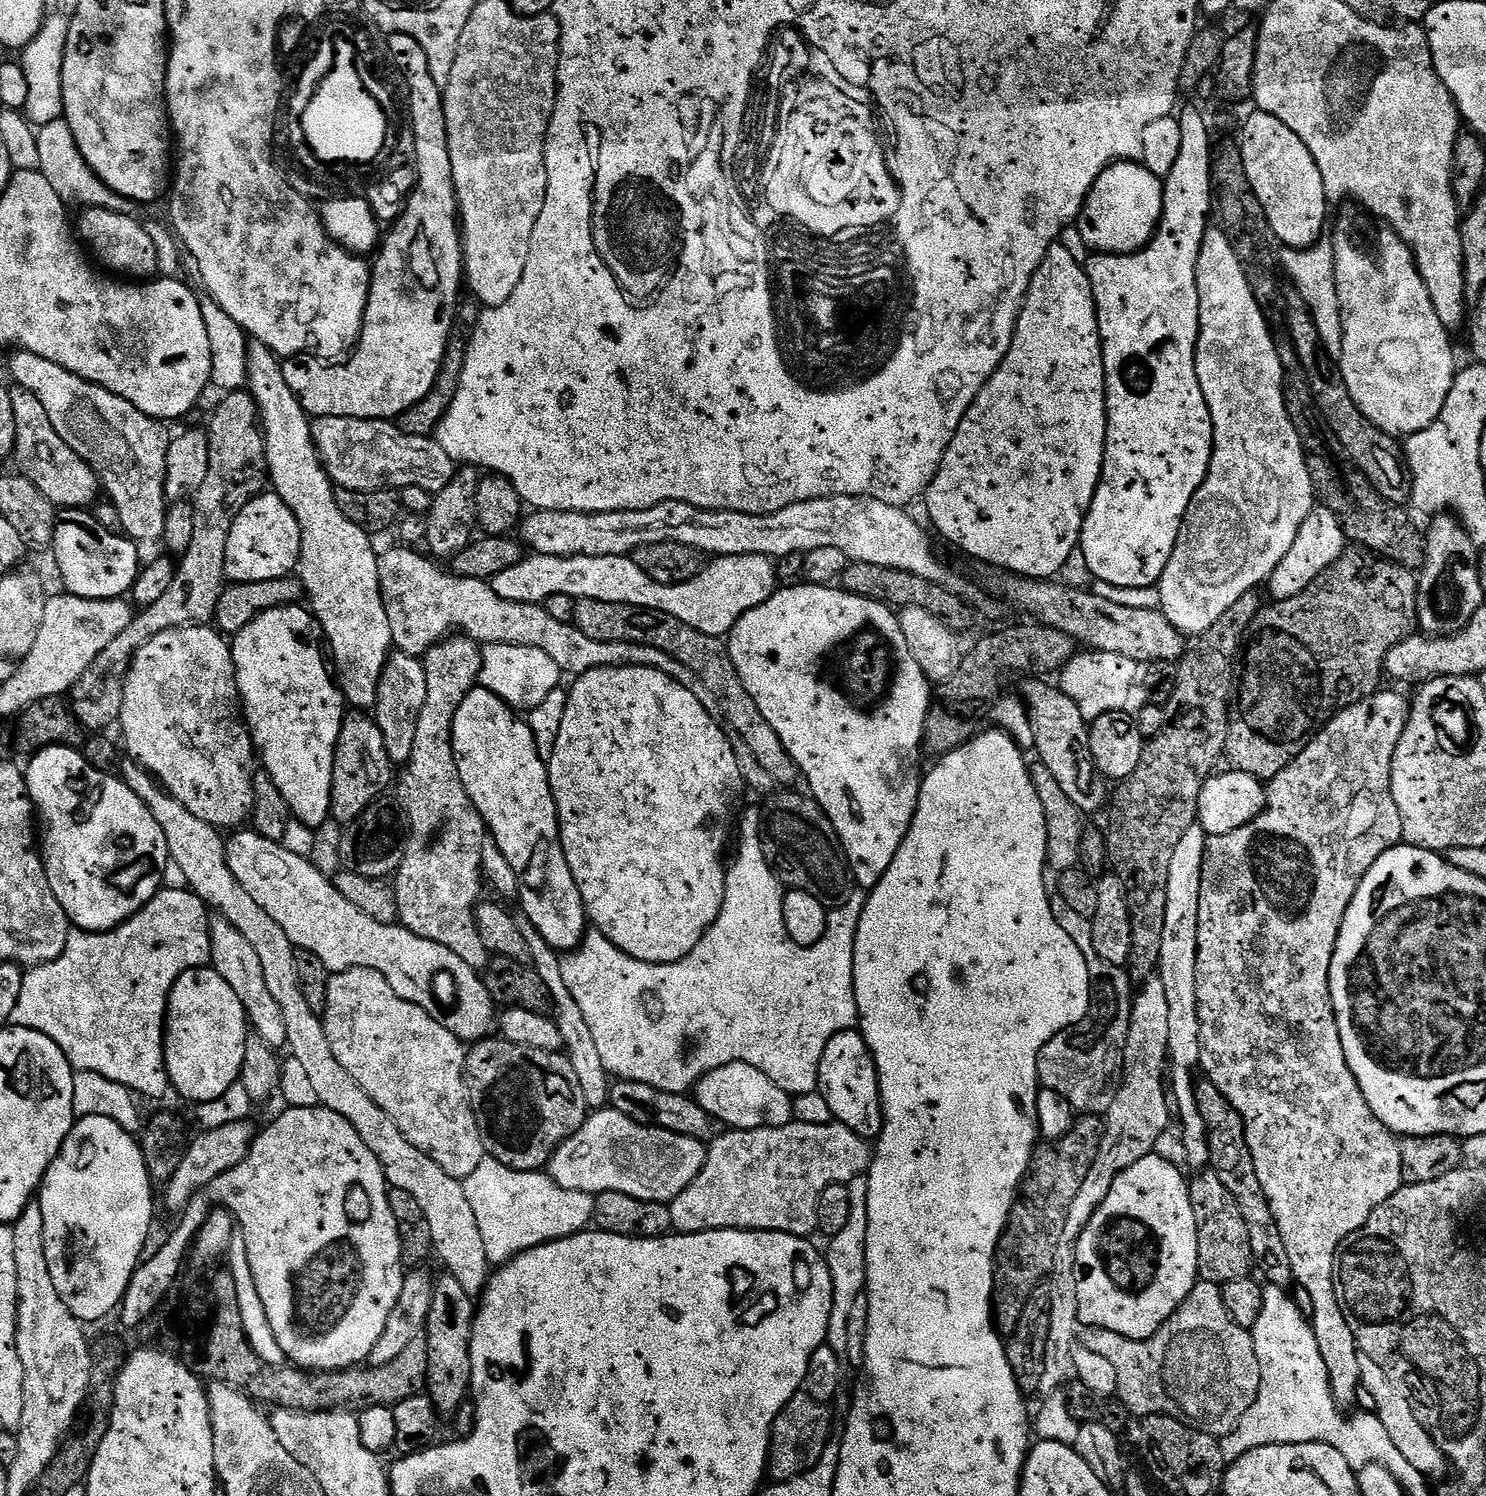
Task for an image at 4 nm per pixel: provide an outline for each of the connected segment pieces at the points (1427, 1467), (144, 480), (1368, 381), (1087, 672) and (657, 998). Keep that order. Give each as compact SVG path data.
M1366 1355L1360 1357L1360 1383L1374 1397L1376 1417L1382 1422L1382 1426L1386 1426L1386 1431L1390 1433L1394 1446L1398 1446L1402 1458L1406 1458L1406 1462L1410 1462L1410 1466L1414 1466L1414 1470L1421 1472L1425 1478L1444 1476L1447 1472L1449 1475L1450 1461L1434 1442L1432 1435L1422 1426L1422 1422L1418 1422L1408 1400L1408 1393L1403 1392L1394 1382L1390 1382L1382 1366L1378 1366L1378 1362L1374 1362Z
M16 350L13 353L8 360L9 374L16 379L15 383L19 387L35 394L38 402L42 402L42 406L50 418L50 424L58 430L58 434L66 442L66 446L73 448L100 477L107 499L118 508L121 515L124 527L123 535L133 542L141 542L140 540L163 541L170 509L170 501L164 489L164 483L168 474L168 448L173 442L173 437L168 436L167 430L164 429L167 427L155 416L147 416L133 404L126 402L126 398L122 398L94 382L78 378L78 374L58 366L58 362L38 358L38 354L30 354L23 350Z
M1346 218L1335 225L1334 232L1331 241L1336 259L1336 285L1344 331L1342 354L1338 357L1342 378L1346 378L1350 398L1358 402L1358 410L1362 410L1362 414L1366 414L1374 426L1393 438L1410 437L1426 430L1436 421L1438 414L1442 414L1446 394L1450 394L1458 363L1456 364L1456 356L1452 353L1449 329L1434 310L1430 290L1426 290L1426 282L1422 282L1420 272L1416 269L1412 249L1395 232L1390 230L1390 244L1382 244L1378 262L1372 260L1376 254L1373 244L1358 244L1358 230L1346 232Z
M1084 650L1064 667L1058 679L1058 687L1074 698L1084 719L1091 722L1102 718L1102 714L1107 712L1122 712L1129 707L1132 687L1138 684L1138 666L1130 658L1122 658L1122 654Z
M748 808L744 812L744 821L740 824L740 850L736 854L737 860L731 861L730 867L726 872L726 894L724 895L724 905L722 910L718 914L718 918L704 931L704 937L702 942L698 942L698 946L694 946L694 950L686 958L682 958L678 962L673 964L651 964L650 962L642 962L636 960L630 954L626 954L622 950L618 950L618 946L614 946L614 942L610 942L606 939L601 932L595 930L585 931L584 941L580 943L580 947L574 949L572 952L567 953L561 959L560 965L562 966L562 978L566 981L566 986L570 990L570 994L574 994L574 998L578 1002L578 1006L582 1006L582 1014L586 1014L586 1026L590 1026L590 1034L594 1034L594 1043L598 1046L598 1055L602 1057L602 1066L606 1066L606 1070L616 1078L621 1080L633 1080L634 1082L642 1082L643 1084L649 1084L654 1086L658 1090L663 1092L682 1092L685 1094L691 1093L695 1089L699 1080L703 1079L706 1074L710 1074L712 1070L718 1070L718 1066L726 1066L730 1062L746 1062L750 1066L754 1066L758 1070L762 1070L762 1074L766 1074L766 1078L770 1078L770 1082L774 1082L782 1090L786 1090L788 1095L795 1098L802 1094L810 1094L817 1091L820 1086L820 1063L822 1062L822 1054L826 1054L826 1046L830 1042L830 1038L834 1038L834 1034L839 1032L846 1032L857 1027L860 1011L856 1005L856 995L854 994L854 942L856 941L856 935L858 934L858 922L862 918L862 910L864 904L868 901L868 892L864 890L857 890L853 896L845 902L842 907L834 908L829 911L828 914L828 932L823 938L820 939L812 948L803 948L798 946L792 939L788 937L788 931L786 930L786 922L782 918L782 906L784 905L784 894L786 891L785 885L782 883L779 876L774 871L773 861L769 860L766 851L765 841L762 839L762 812L761 809Z

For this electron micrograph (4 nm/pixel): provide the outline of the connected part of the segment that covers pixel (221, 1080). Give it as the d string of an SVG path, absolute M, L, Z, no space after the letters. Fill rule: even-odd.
M191 968L174 982L164 1030L165 1069L171 1087L193 1100L193 1105L218 1100L238 1083L249 1038L250 1025L242 1002L215 968Z

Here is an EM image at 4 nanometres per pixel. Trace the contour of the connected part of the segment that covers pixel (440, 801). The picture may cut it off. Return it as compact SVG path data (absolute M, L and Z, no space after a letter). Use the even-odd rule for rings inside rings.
M453 634L448 637L447 640L443 640L442 643L436 644L428 652L424 653L422 657L422 663L426 670L426 706L422 706L422 715L418 718L418 735L414 738L414 750L410 754L408 763L403 765L401 774L398 776L398 784L400 780L400 796L402 801L402 807L405 812L408 813L410 821L410 836L411 843L408 846L408 852L404 855L404 860L400 864L400 869L394 873L394 887L396 890L396 897L398 898L398 910L400 914L399 923L403 927L412 929L414 934L418 934L422 938L426 938L430 942L438 942L442 946L446 946L450 950L454 950L454 954L458 954L458 958L462 958L474 969L484 970L487 969L490 961L490 953L487 946L482 940L482 934L479 933L479 928L476 925L476 910L481 903L482 897L480 897L480 887L485 886L486 880L482 875L482 869L484 862L482 860L482 850L484 849L485 840L489 839L490 833L484 823L482 814L478 814L478 810L470 802L470 798L466 794L466 790L462 786L462 778L458 774L458 766L456 765L456 759L454 758L454 750L452 749L452 727L454 726L454 714L458 714L458 706L462 706L462 698L466 698L466 694L470 694L470 690L477 687L480 671L484 665L484 653L481 645L477 641L472 640L470 637L463 634ZM444 824L444 833L436 840L436 845L428 844L428 839L435 834Z

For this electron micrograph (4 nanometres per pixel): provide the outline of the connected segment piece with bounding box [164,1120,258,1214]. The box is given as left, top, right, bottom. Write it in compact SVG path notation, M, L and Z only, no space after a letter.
M242 1120L232 1125L219 1126L217 1129L204 1130L200 1134L192 1145L187 1145L188 1153L181 1162L179 1159L172 1176L166 1182L165 1188L168 1189L164 1192L164 1204L175 1214L183 1212L200 1187L206 1186L208 1182L214 1182L214 1178L226 1174L226 1170L238 1166L238 1162L248 1157L248 1153L252 1151L252 1141L258 1135L258 1128L255 1128L252 1122Z

